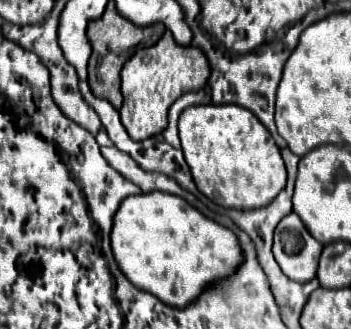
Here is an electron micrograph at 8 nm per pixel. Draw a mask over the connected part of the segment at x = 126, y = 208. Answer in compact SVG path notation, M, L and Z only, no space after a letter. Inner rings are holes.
M151 191L151 193L139 193L129 195L121 201L115 217L113 217L113 229L111 229L111 249L113 257L121 269L121 273L141 291L149 291L157 299L161 299L167 305L173 307L185 307L203 291L203 287L209 281L223 279L235 271L235 267L243 261L241 247L237 243L237 237L221 227L219 223L203 217L195 207L191 207L185 199L177 195L167 195L163 191ZM141 247L149 251L149 255L141 255Z

